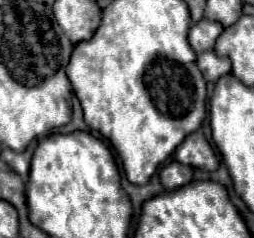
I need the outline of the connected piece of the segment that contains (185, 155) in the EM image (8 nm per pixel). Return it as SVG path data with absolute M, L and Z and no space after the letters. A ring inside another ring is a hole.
M202 131L188 135L184 139L184 143L176 149L174 157L176 157L176 161L180 161L184 165L198 167L204 171L216 171L218 169L218 159L216 159L210 143L202 135Z

